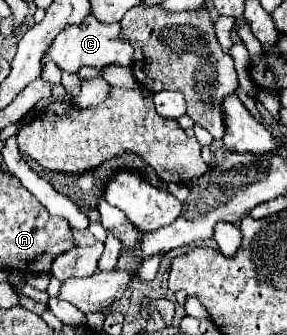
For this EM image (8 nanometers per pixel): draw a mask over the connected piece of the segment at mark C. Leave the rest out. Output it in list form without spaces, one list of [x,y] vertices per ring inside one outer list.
[[[86,16],[82,24],[66,28],[60,32],[50,48],[44,52],[44,56],[58,64],[62,72],[80,72],[84,66],[96,66],[104,68],[108,64],[122,64],[132,66],[132,44],[120,36],[122,26],[120,24],[100,24],[94,16]]]

